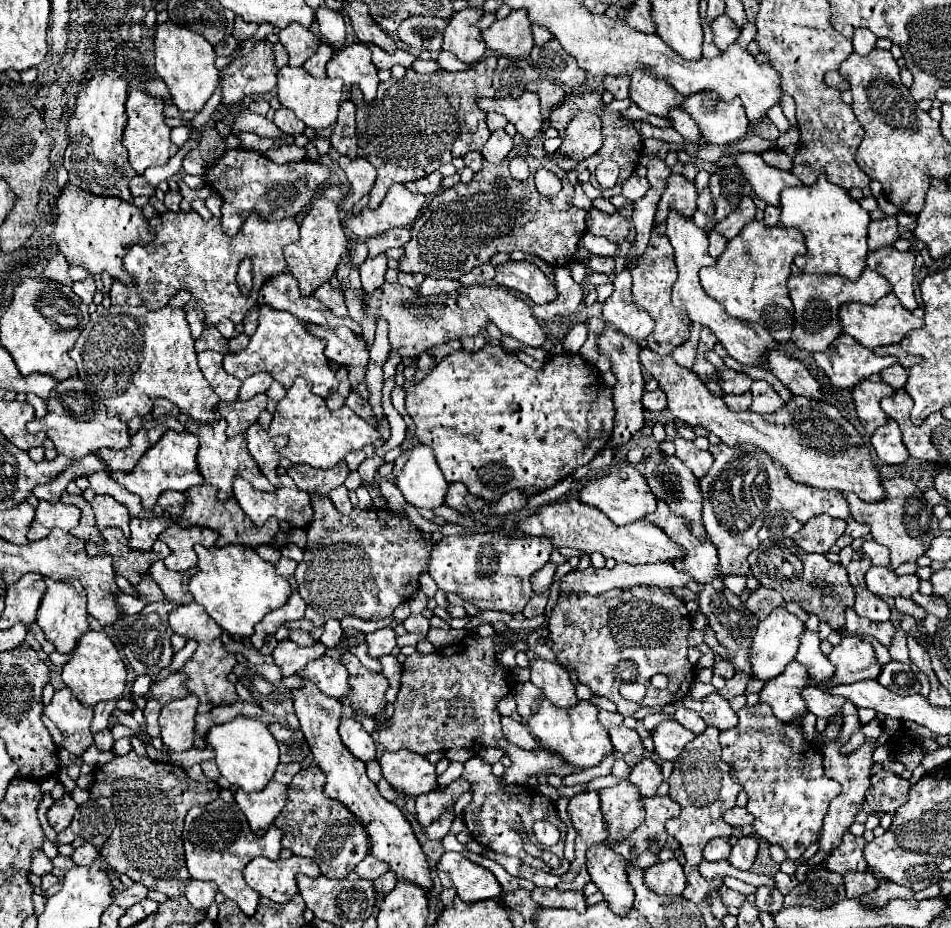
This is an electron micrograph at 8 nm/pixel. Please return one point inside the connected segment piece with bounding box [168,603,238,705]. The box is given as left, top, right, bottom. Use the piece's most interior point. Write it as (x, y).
(207, 669)

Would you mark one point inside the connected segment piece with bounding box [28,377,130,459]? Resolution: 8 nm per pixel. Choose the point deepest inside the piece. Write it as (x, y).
(76, 421)

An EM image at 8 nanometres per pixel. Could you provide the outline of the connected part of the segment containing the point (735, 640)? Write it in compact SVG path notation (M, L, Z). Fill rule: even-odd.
M714 579L714 583L710 583L710 587L704 587L700 593L700 611L708 617L712 629L716 631L718 641L728 649L728 659L734 667L738 667L744 673L750 673L750 661L748 661L748 651L750 651L750 639L754 637L756 625L760 623L758 617L754 617L744 603L730 591L724 587L724 583L720 579Z

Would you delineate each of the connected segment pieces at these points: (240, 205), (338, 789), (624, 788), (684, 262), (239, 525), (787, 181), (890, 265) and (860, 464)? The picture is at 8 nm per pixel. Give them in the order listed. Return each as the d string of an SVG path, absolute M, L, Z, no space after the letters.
M248 149L226 151L218 159L218 163L208 167L206 183L224 197L224 203L222 203L222 231L226 235L230 235L230 237L238 233L238 229L242 227L242 223L246 221L246 217L250 213L262 215L262 219L266 219L266 221L280 221L280 219L286 219L286 217L298 217L310 205L310 201L312 201L312 197L316 193L308 185L302 185L302 181L290 171L288 165L276 165L270 159L266 159L262 153L248 151Z
M304 679L304 687L294 689L292 695L294 695L296 717L300 721L300 731L306 737L306 743L314 755L316 765L326 775L324 793L330 799L340 801L352 815L358 817L358 821L362 823L362 827L366 829L366 835L370 839L370 855L374 855L378 861L388 863L390 871L396 875L398 881L410 881L418 887L422 887L428 897L430 889L432 889L432 877L430 877L426 855L424 855L418 839L414 837L410 823L406 821L406 817L394 803L386 801L378 793L376 785L366 775L364 761L356 759L346 749L346 745L342 743L342 739L338 735L342 703L334 697L326 697L324 693L320 693L318 687L314 687L314 683L310 683L308 679Z
M628 781L600 791L602 815L608 829L608 843L622 843L644 819L642 797Z
M670 211L668 219L666 219L666 235L674 247L674 259L676 259L676 265L678 265L678 279L676 283L672 285L672 303L676 307L686 307L688 313L690 313L690 319L694 323L700 323L704 327L708 327L720 341L720 345L728 351L730 357L734 357L738 363L746 365L746 367L762 367L762 369L768 369L768 363L766 363L766 353L768 351L780 351L780 353L786 353L790 355L784 345L780 345L778 341L770 339L768 331L764 327L758 327L758 323L746 323L742 319L734 319L730 315L726 315L724 307L708 297L700 285L700 279L698 279L698 271L700 267L704 265L714 265L716 259L712 259L708 255L708 237L706 233L696 227L692 223L692 219L682 219L678 213Z
M208 483L198 485L198 487L190 487L188 491L184 491L184 495L188 497L186 505L184 505L184 513L180 515L178 523L180 527L208 527L214 529L220 537L218 537L218 547L230 545L230 543L240 543L240 545L248 545L248 547L258 547L264 543L272 543L276 533L278 533L278 521L276 519L268 519L262 527L256 527L248 515L240 509L236 499L228 499L226 503L220 503L216 497L214 487L210 487Z
M738 153L736 165L742 167L746 179L750 181L752 189L760 199L764 199L768 205L780 205L780 193L786 187L800 187L802 181L794 177L790 171L778 171L774 167L768 167L762 163L762 157L756 153Z
M884 245L868 253L868 267L892 283L894 295L900 303L914 311L918 307L914 297L914 255L902 253L894 245Z
M648 347L640 351L640 361L644 369L660 383L660 389L668 397L668 409L672 415L688 425L702 425L712 435L720 437L726 445L736 443L754 443L774 461L786 465L788 475L804 485L818 489L838 489L842 493L856 493L862 501L886 499L882 479L874 461L870 457L864 439L854 429L854 425L838 411L830 401L810 401L806 397L794 397L778 413L760 415L752 411L734 413L730 411L720 397L714 397L702 379L684 367L680 367L670 355L662 357Z

